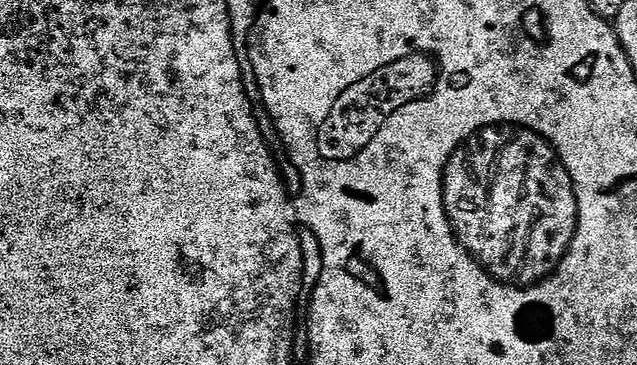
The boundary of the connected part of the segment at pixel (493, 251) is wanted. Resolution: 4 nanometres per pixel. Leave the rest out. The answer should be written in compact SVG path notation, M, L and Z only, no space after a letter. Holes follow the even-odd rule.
M485 125L452 150L452 157L444 167L444 210L448 212L452 231L457 241L495 281L504 282L500 265L506 261L508 269L508 257L512 257L510 233L522 231L520 237L524 239L528 229L530 247L538 217L560 217L560 227L576 227L578 203L572 185L544 185L538 173L542 173L540 167L548 163L548 159L538 155L516 155L516 139L534 134L531 127ZM508 163L510 171L506 171Z

